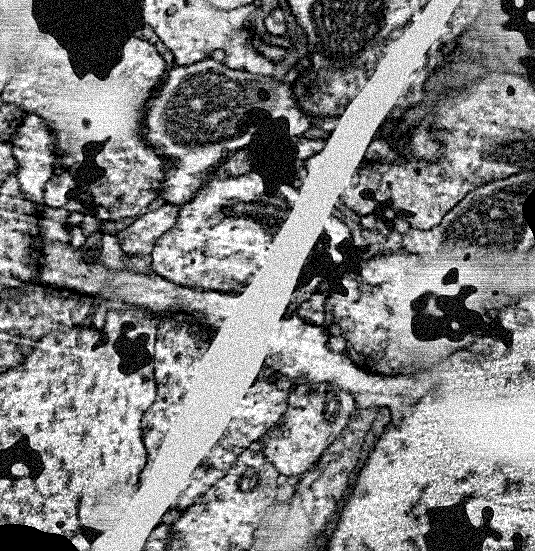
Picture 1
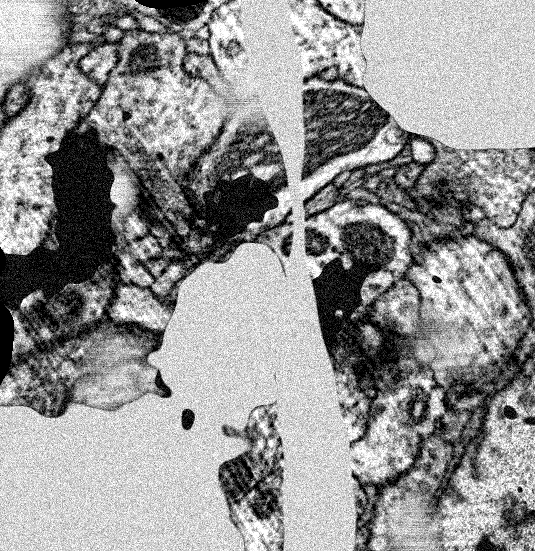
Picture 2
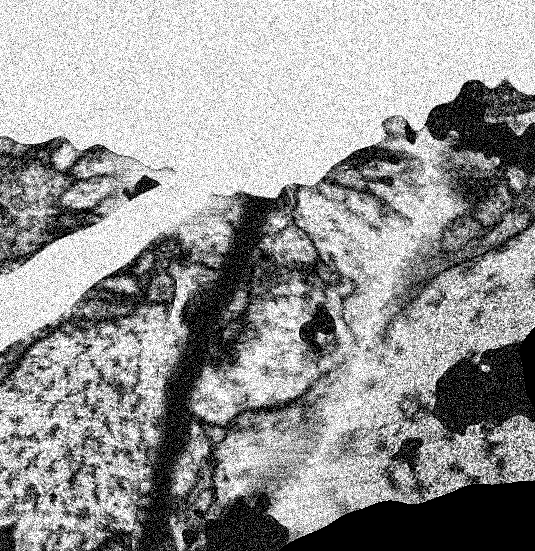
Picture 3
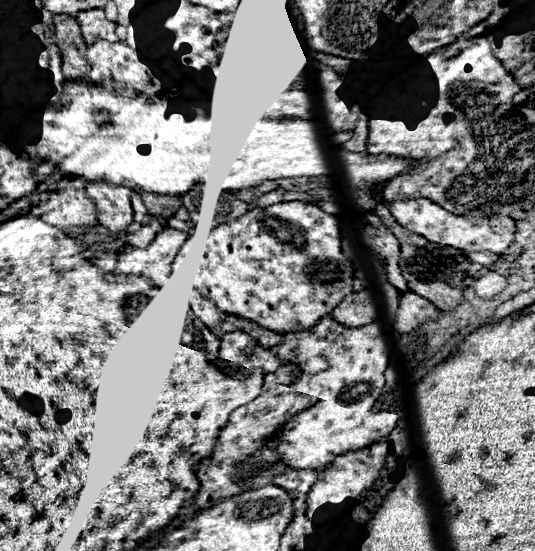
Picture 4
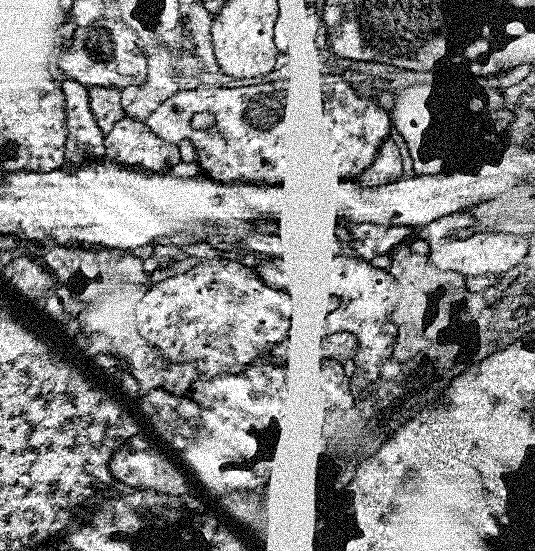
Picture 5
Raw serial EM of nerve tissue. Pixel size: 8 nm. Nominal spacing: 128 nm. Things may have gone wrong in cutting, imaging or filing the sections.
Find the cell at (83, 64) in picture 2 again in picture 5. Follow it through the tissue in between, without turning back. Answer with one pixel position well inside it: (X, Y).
(103, 55)

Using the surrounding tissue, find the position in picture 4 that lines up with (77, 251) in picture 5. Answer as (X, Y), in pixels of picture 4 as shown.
(101, 185)

